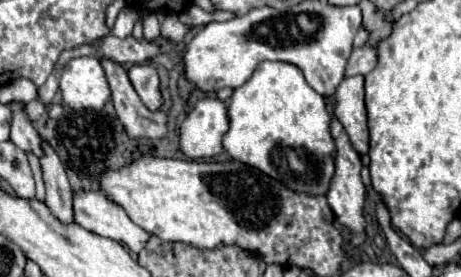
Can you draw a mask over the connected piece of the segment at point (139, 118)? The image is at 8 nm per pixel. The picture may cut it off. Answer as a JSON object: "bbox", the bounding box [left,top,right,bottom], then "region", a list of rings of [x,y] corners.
{"bbox":[101,60,167,138],"region":[[[101,60],[101,64],[107,74],[117,118],[125,126],[127,134],[131,138],[163,138],[167,134],[167,114],[161,110],[151,112],[141,102],[121,64],[111,60]]]}

